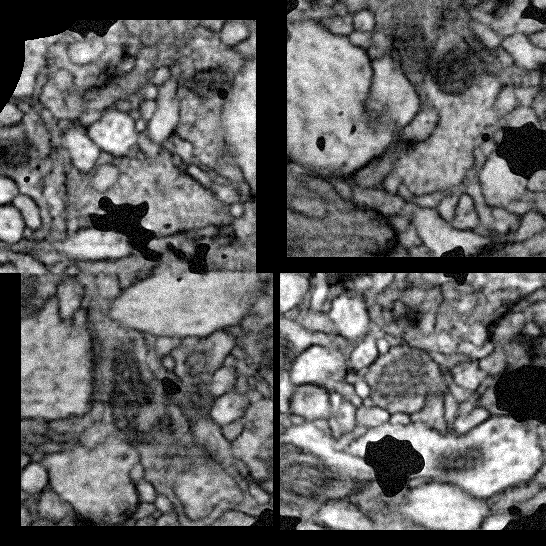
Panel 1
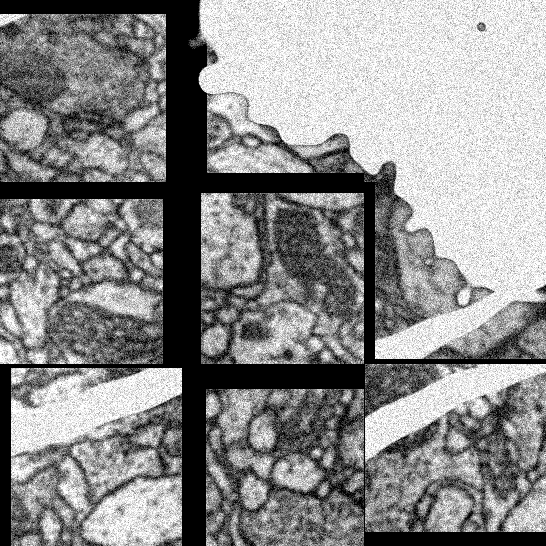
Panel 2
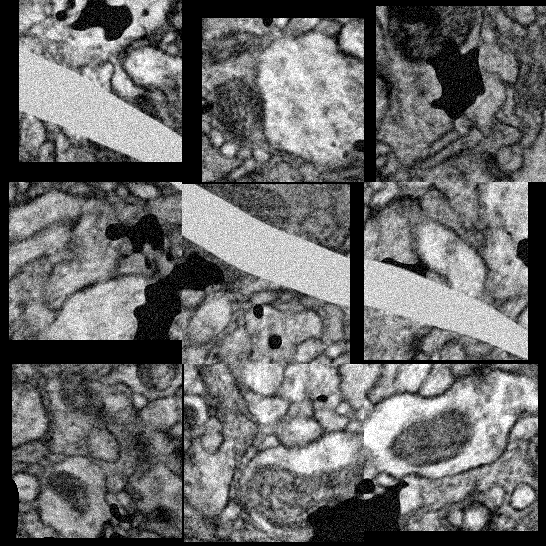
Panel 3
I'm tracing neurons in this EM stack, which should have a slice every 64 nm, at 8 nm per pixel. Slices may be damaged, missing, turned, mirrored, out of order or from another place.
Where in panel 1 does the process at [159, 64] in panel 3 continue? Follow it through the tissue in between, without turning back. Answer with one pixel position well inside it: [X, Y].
[114, 132]

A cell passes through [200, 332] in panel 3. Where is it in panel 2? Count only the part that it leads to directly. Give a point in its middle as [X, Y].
[23, 128]

